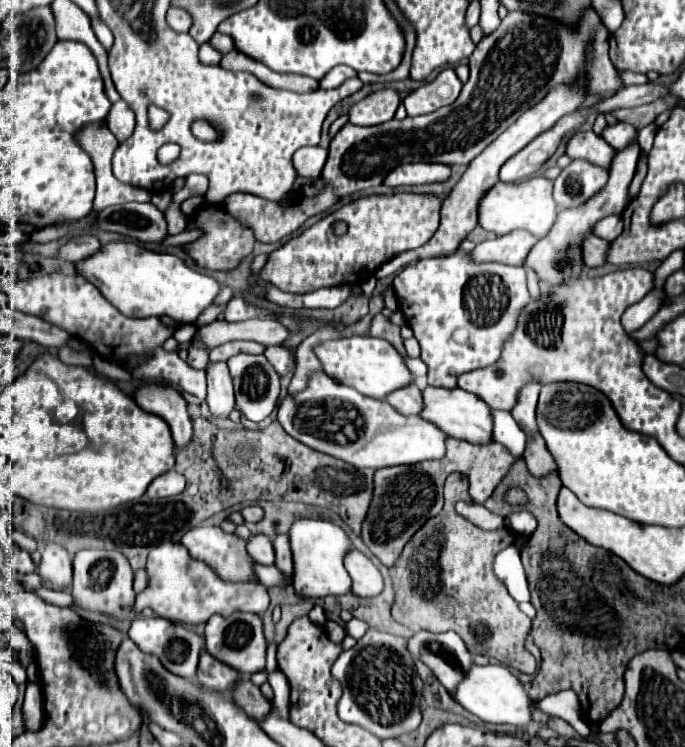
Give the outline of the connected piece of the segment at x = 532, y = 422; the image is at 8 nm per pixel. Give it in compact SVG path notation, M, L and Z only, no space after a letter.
M538 384L524 386L524 390L518 396L518 406L512 410L514 420L518 422L520 430L528 438L534 438L536 434L540 434L538 424L536 424L536 402L538 402L538 394L540 394L540 386Z

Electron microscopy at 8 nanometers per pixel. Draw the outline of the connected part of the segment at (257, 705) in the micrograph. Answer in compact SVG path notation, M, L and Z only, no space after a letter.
M242 676L240 678L238 686L234 686L234 690L232 690L232 698L236 700L236 704L242 710L246 710L246 714L250 718L254 718L258 722L264 720L270 714L270 710L272 710L270 700L260 692L258 686L254 686L250 682L250 676Z

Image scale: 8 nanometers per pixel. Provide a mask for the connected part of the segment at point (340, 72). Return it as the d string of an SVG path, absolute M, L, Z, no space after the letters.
M336 66L330 70L330 74L326 74L326 78L320 80L320 88L338 88L340 84L344 84L348 78L354 78L358 72L354 72L348 66Z

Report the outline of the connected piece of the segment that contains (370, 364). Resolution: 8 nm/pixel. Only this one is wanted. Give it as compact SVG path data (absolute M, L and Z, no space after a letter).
M358 336L358 338L330 340L330 342L324 342L322 346L318 346L318 350L314 350L314 352L318 354L318 358L324 366L324 372L332 380L346 384L346 386L358 390L360 394L370 396L370 398L384 400L394 390L400 390L400 388L414 384L414 376L408 370L404 356L390 342L386 342L382 338Z

